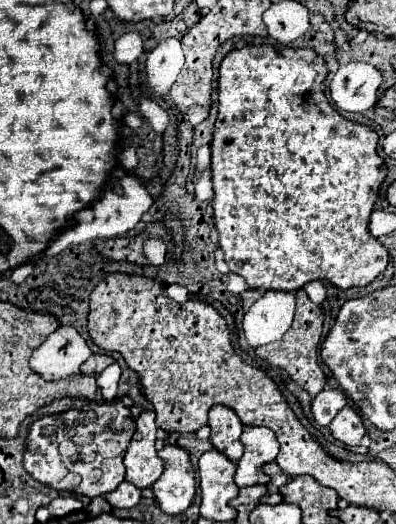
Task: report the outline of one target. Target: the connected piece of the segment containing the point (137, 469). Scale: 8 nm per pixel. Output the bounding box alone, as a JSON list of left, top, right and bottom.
[124,411,162,489]

